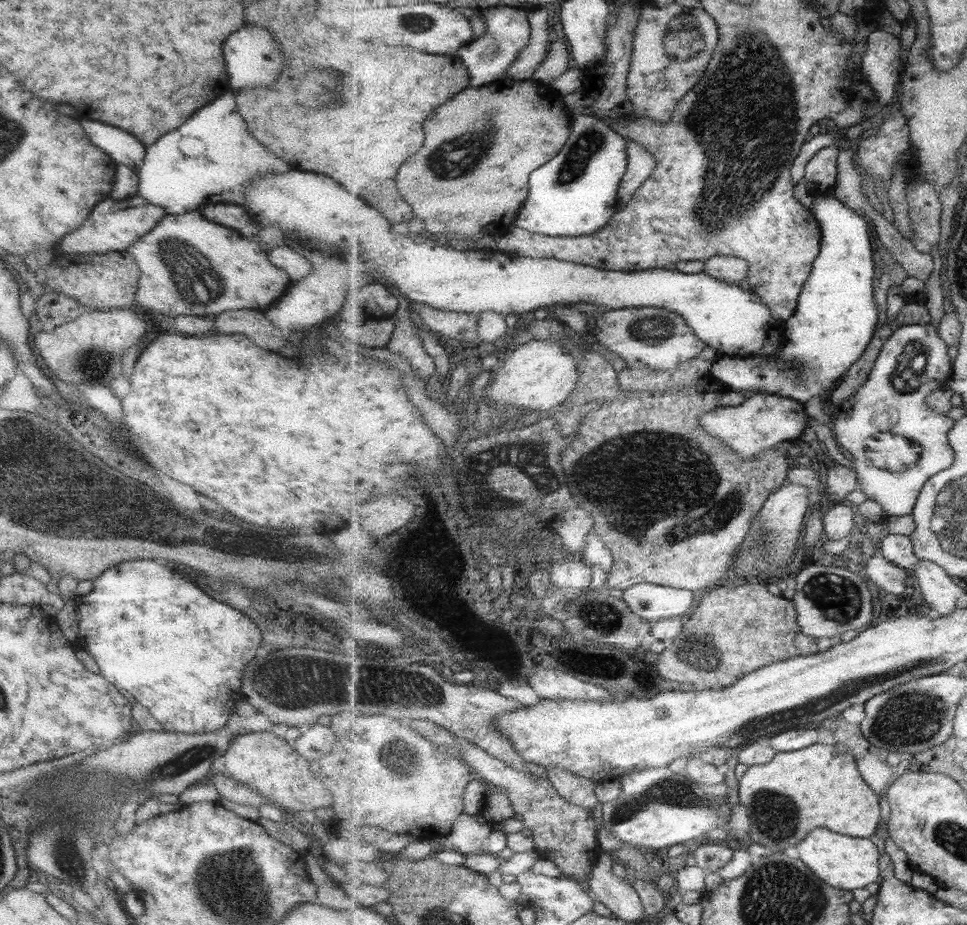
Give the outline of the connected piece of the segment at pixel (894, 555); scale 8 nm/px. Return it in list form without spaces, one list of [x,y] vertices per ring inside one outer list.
[[[884,533],[881,540],[881,546],[888,561],[910,571],[910,573],[921,561],[914,551],[912,535],[907,536]]]

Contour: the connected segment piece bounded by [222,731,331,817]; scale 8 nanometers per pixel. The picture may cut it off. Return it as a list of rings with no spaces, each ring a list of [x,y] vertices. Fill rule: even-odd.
[[[271,731],[241,733],[233,736],[227,750],[223,753],[223,758],[222,774],[237,783],[254,788],[259,794],[271,800],[271,804],[282,808],[291,817],[296,817],[301,810],[313,811],[316,808],[323,808],[323,806],[331,804],[331,794],[319,782],[316,774],[311,774],[315,768],[309,768],[307,760],[297,756],[295,750],[283,738],[276,736]]]

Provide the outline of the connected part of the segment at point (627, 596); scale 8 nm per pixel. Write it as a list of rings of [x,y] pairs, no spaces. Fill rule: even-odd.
[[[642,582],[623,591],[622,599],[633,612],[650,622],[686,617],[695,594],[687,589],[675,589]]]

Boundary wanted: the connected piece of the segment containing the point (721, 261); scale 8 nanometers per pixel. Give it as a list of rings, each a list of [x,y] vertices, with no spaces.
[[[717,255],[705,260],[703,273],[716,277],[730,284],[738,284],[740,280],[748,280],[751,268],[749,261],[736,256]]]

